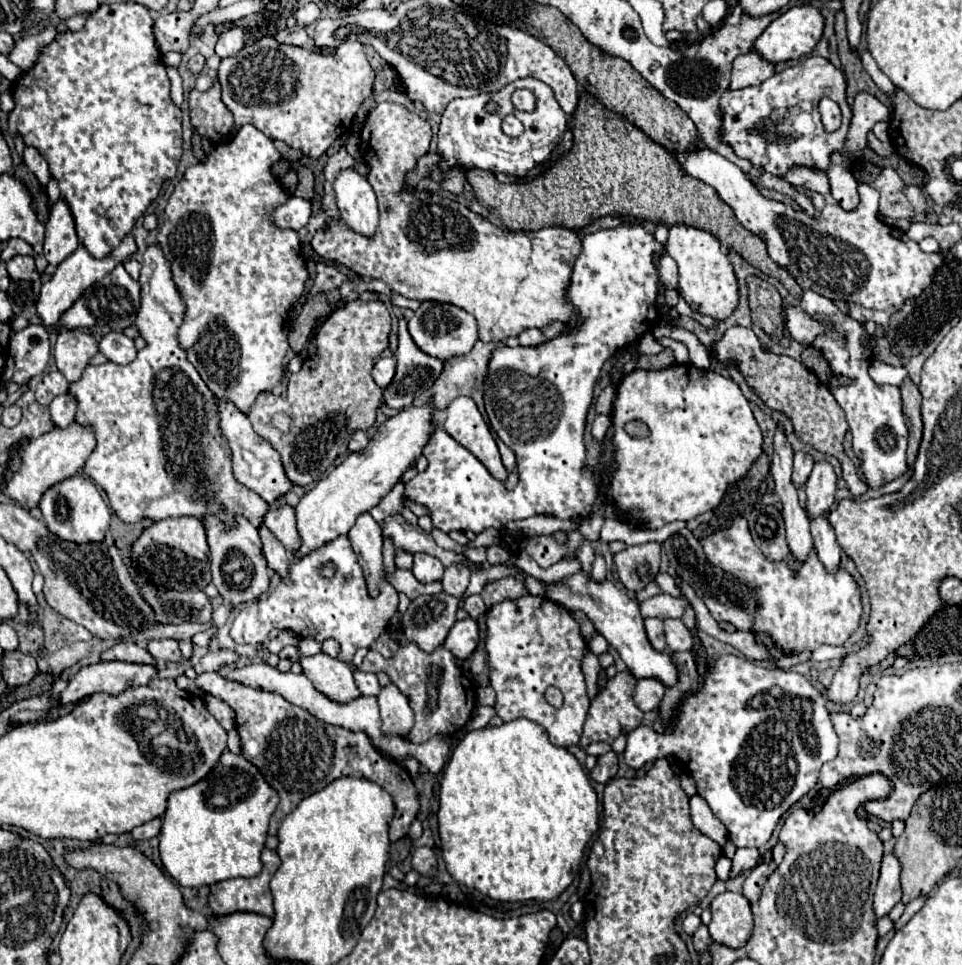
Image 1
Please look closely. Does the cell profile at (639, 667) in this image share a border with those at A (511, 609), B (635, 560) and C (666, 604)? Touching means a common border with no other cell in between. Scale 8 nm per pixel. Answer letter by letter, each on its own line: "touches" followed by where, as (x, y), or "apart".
A: touches (558, 604)
B: touches (624, 588)
C: touches (640, 611)

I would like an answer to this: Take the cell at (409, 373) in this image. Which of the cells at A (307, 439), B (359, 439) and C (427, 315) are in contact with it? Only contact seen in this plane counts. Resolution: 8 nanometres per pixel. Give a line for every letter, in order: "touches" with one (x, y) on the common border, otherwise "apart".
A: touches (382, 397)
B: apart
C: touches (420, 348)

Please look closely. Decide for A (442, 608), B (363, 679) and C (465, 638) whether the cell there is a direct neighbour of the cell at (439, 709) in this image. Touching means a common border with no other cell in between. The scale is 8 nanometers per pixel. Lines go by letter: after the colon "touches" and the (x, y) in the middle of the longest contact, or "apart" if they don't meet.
A: touches (420, 647)
B: touches (366, 671)
C: touches (451, 652)

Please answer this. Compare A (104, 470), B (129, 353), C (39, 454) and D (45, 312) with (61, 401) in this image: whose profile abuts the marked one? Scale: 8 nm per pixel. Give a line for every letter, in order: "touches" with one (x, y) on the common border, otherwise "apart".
A: touches (75, 401)
B: apart
C: touches (65, 426)
D: apart

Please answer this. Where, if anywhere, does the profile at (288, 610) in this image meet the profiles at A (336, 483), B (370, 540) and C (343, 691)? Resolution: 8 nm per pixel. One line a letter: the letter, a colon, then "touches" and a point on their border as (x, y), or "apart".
A: touches (320, 547)
B: touches (362, 570)
C: touches (343, 662)

